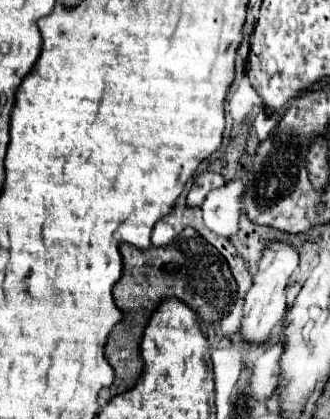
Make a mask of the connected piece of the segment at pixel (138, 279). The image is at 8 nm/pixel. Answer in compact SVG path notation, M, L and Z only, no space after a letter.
M191 227L183 229L181 235L175 237L167 247L137 249L123 243L119 251L123 257L123 275L113 287L113 299L121 309L123 319L111 329L105 345L105 357L115 369L113 385L103 391L105 399L111 399L137 383L143 371L143 361L139 355L141 335L145 323L149 321L153 309L159 305L161 299L177 297L185 301L199 313L205 323L215 323L217 319L221 319L225 313L231 311L233 301L237 299L237 283L229 271L227 261Z

